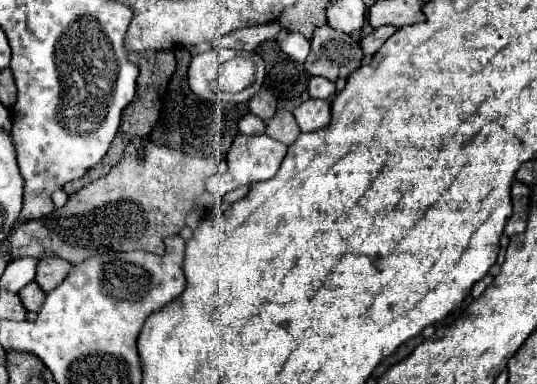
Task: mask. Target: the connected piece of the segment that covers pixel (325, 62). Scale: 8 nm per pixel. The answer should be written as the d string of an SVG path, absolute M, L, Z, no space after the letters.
M322 25L314 31L310 43L310 55L304 61L304 69L310 75L336 81L338 77L348 77L360 67L360 45L348 33L340 33L328 25Z

